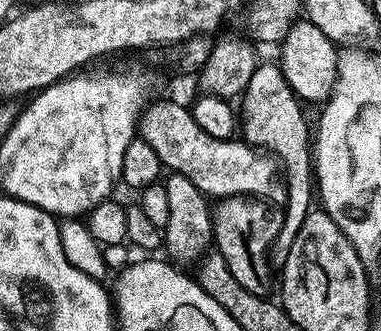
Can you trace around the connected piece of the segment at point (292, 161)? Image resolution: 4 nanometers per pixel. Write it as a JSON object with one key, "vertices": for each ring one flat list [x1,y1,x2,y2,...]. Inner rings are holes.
{"vertices":[[259,63,252,74,252,80,240,96,240,102,241,135,247,144,253,144,269,152,282,165,282,175,286,177,282,229,274,240,274,247,270,249,271,265,281,266,288,258,289,248,297,238,301,223,312,209,310,196,312,200,312,181,315,179,312,163,312,128,311,125,310,128,306,125,306,116,302,113,303,105,285,80,277,63]]}

